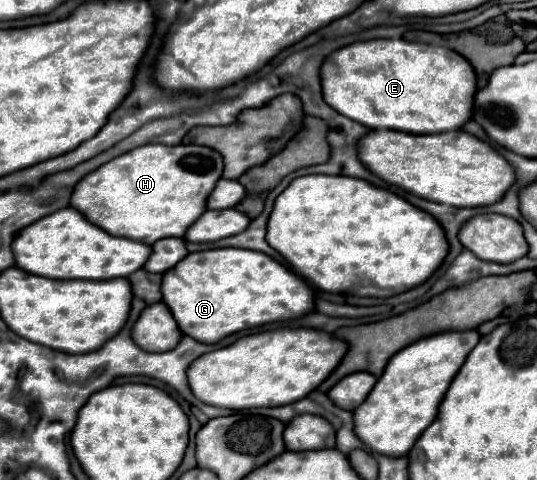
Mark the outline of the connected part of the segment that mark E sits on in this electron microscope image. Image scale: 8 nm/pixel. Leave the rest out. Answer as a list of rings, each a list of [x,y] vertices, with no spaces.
[[[396,38],[354,42],[326,58],[320,78],[326,102],[334,106],[340,114],[364,124],[370,130],[386,128],[410,134],[440,134],[460,130],[468,120],[472,120],[476,74],[464,56],[442,46],[406,42]]]

